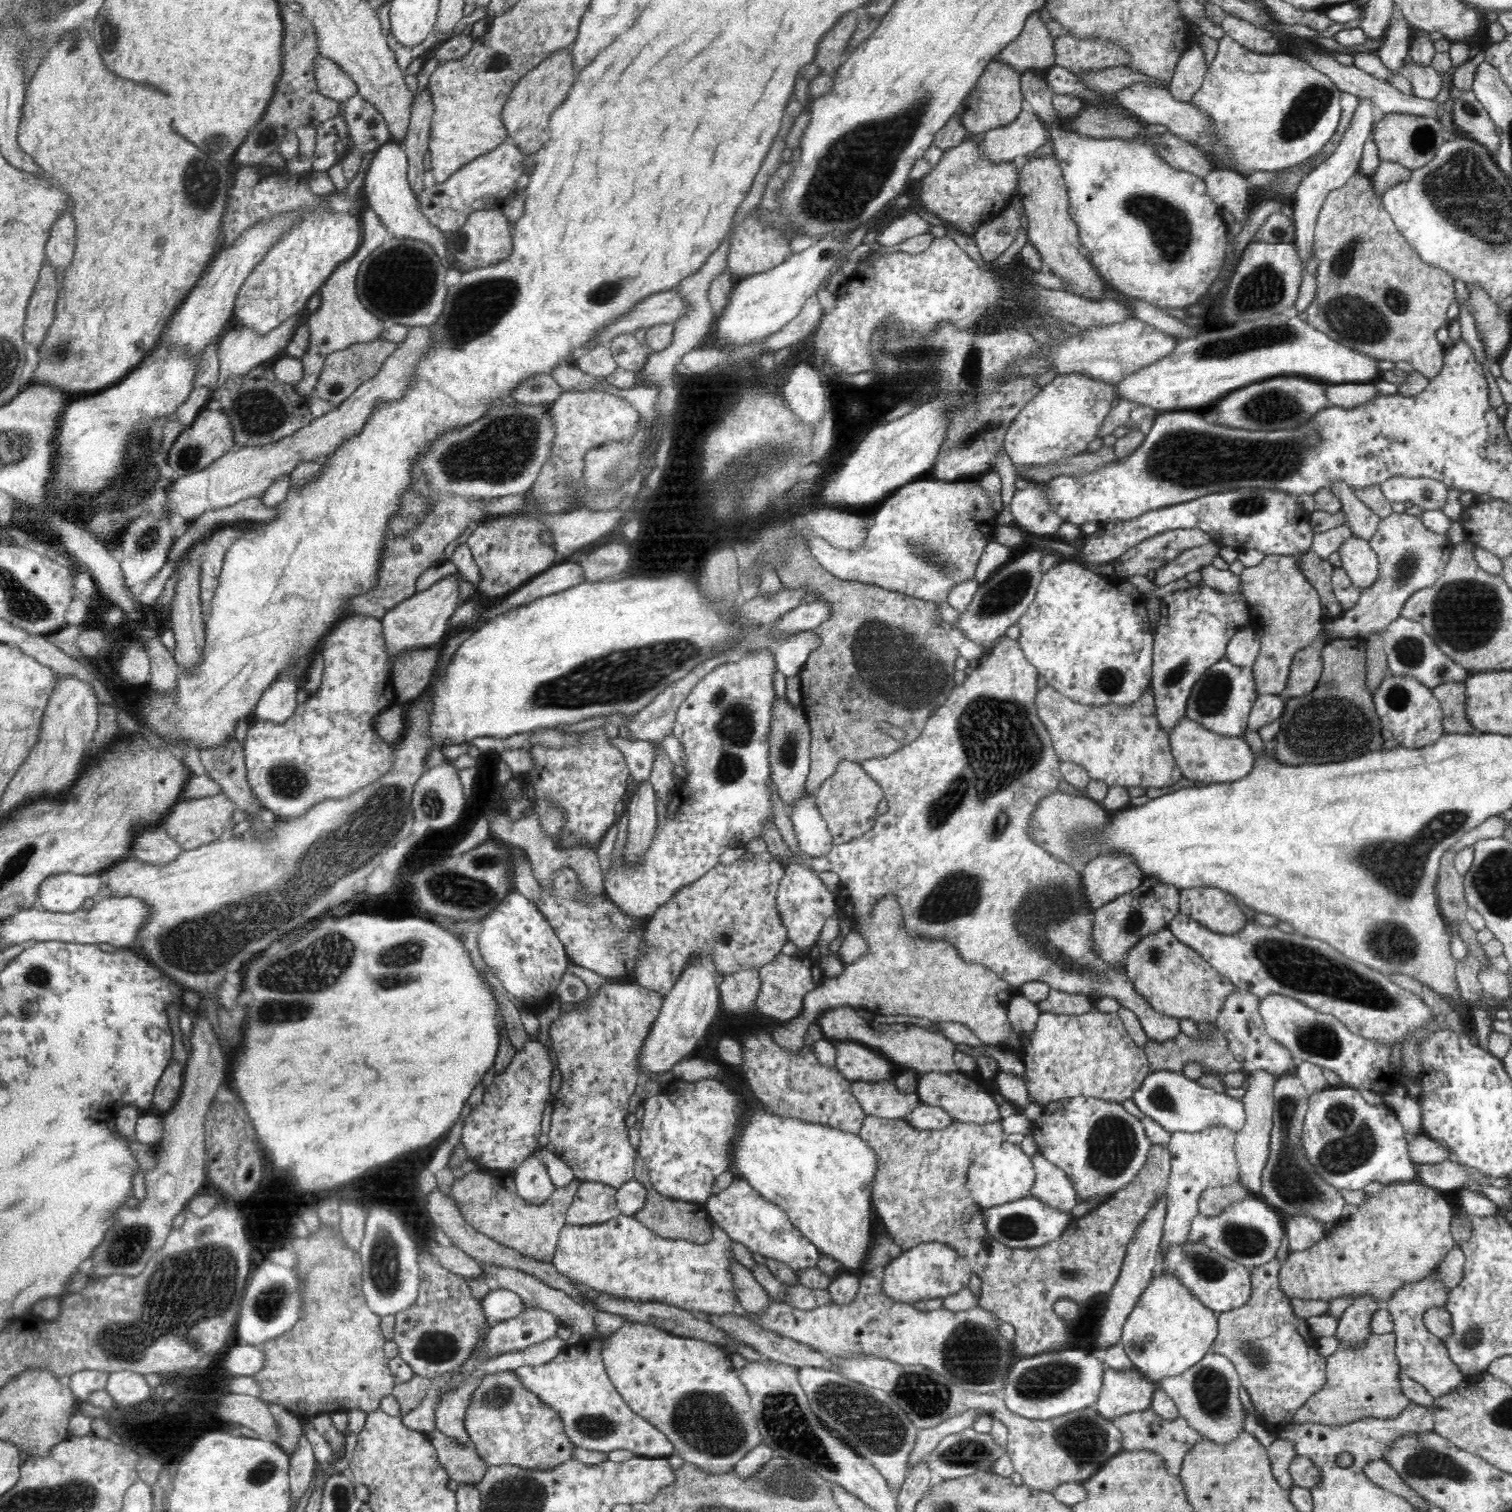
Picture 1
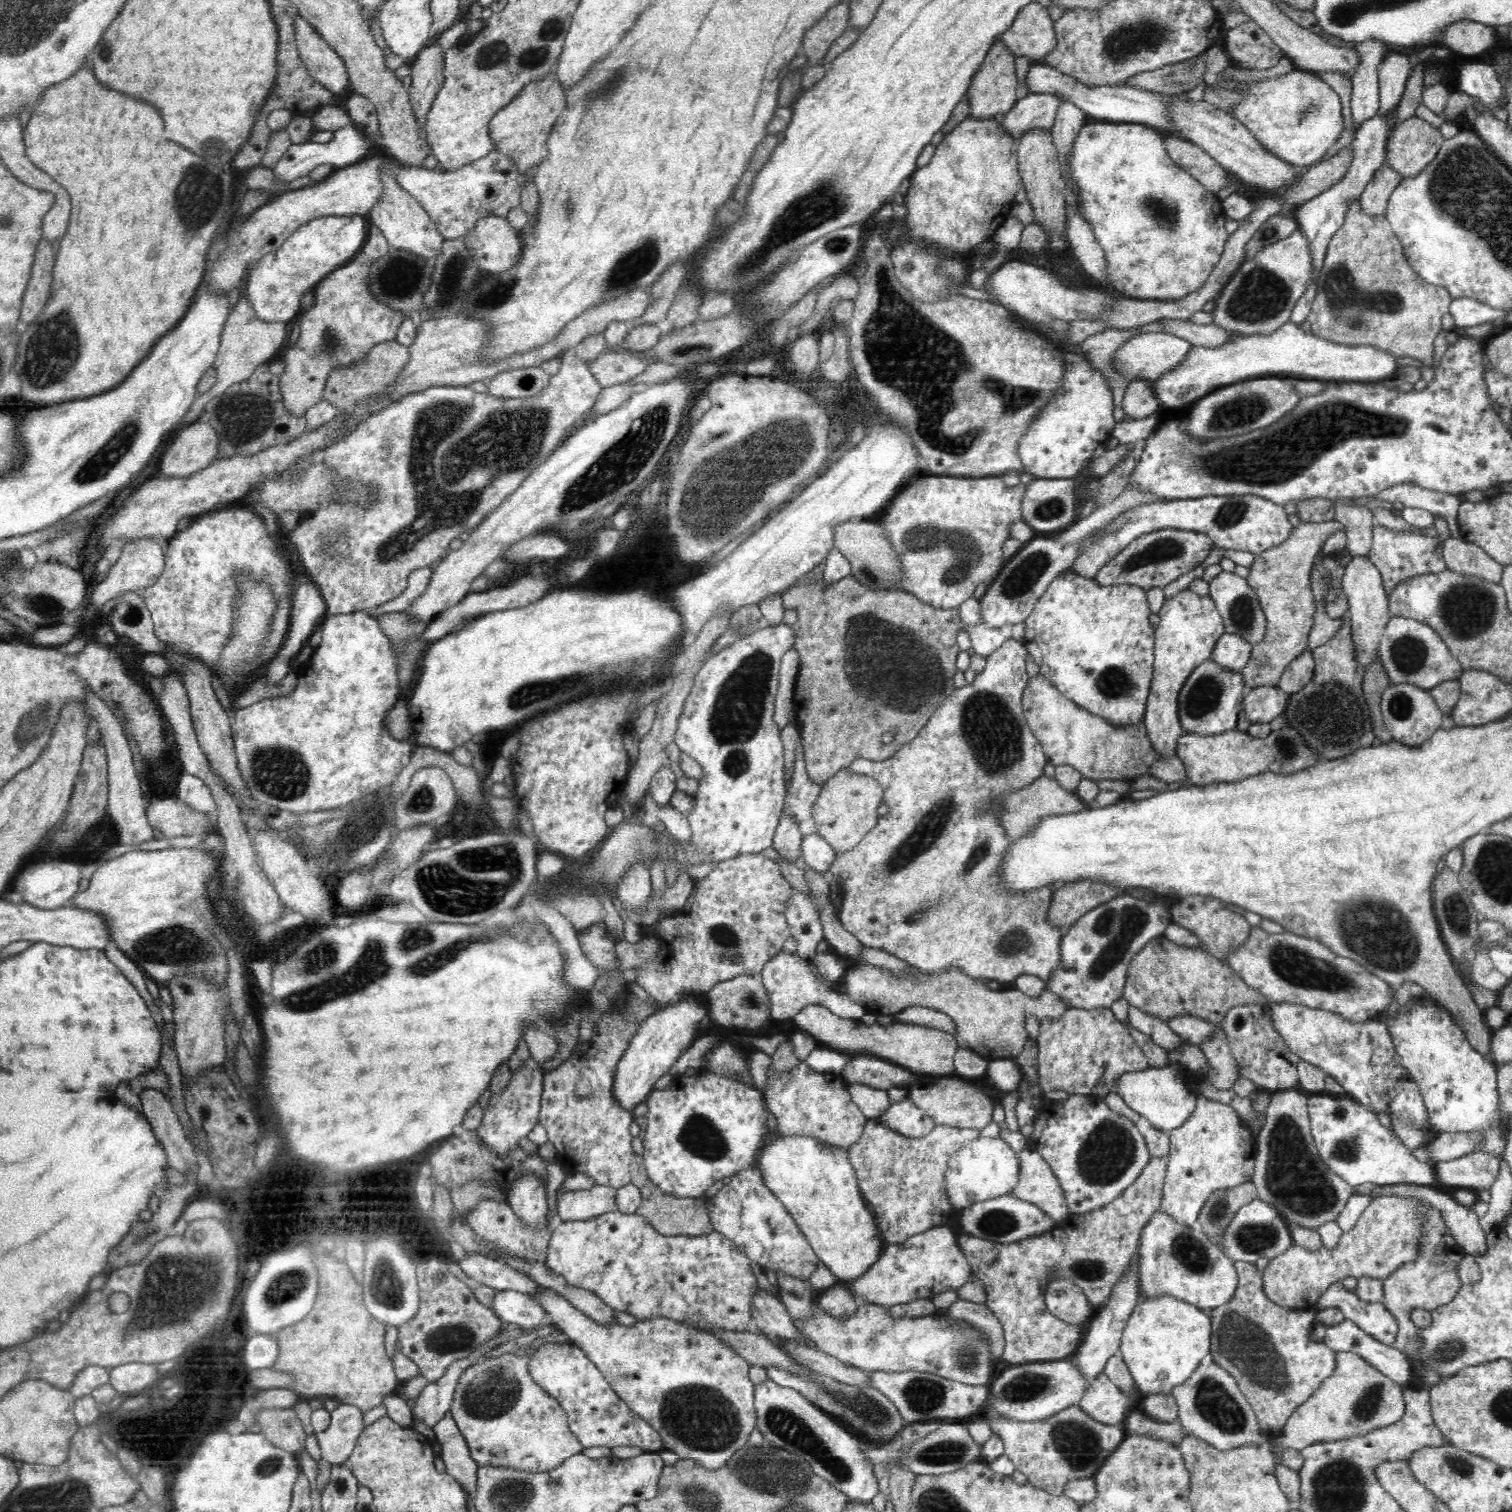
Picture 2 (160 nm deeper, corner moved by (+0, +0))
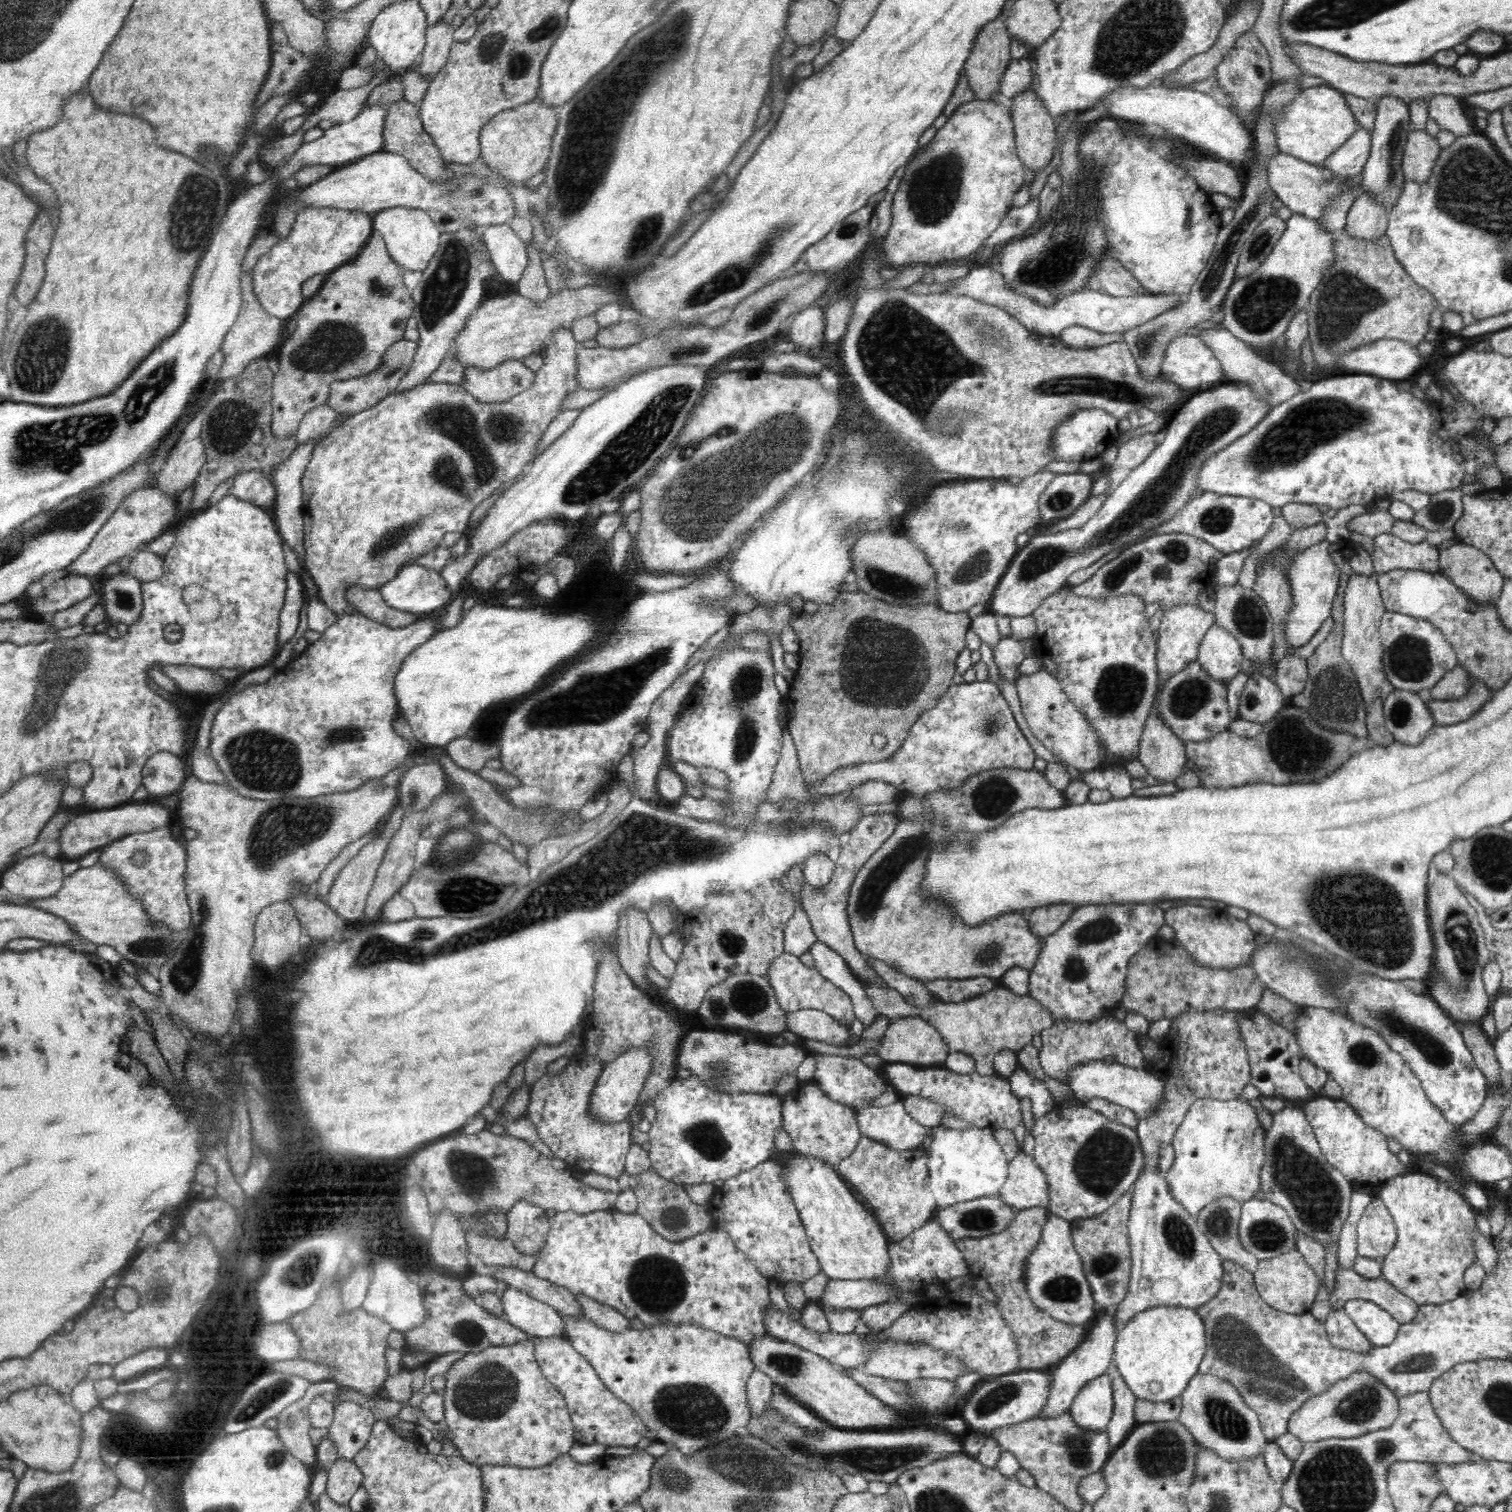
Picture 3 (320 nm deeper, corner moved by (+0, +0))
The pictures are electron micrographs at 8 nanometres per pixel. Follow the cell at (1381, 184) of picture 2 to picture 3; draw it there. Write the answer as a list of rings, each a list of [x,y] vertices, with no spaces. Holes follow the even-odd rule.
[[[1362,192],[1354,199],[1342,230],[1352,238],[1378,240],[1387,231],[1388,209],[1390,208],[1378,204],[1372,195]]]

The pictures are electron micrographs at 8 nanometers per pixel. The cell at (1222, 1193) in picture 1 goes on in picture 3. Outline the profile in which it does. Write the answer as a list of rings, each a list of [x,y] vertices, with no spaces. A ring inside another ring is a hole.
[[[1222,1196],[1204,1206],[1196,1216],[1198,1228],[1205,1234],[1214,1250],[1226,1260],[1231,1260],[1253,1273],[1259,1258],[1248,1252],[1240,1243],[1238,1226],[1243,1202]]]

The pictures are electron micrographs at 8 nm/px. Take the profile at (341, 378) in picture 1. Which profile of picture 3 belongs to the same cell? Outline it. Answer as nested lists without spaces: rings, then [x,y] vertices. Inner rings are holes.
[[[404,338],[394,342],[386,350],[386,354],[382,358],[382,366],[376,372],[370,372],[370,374],[364,374],[358,376],[358,378],[340,380],[330,384],[327,406],[330,406],[339,415],[354,414],[377,406],[384,398],[393,393],[396,386],[402,382],[403,376],[408,372],[412,364],[417,348],[418,341]]]

